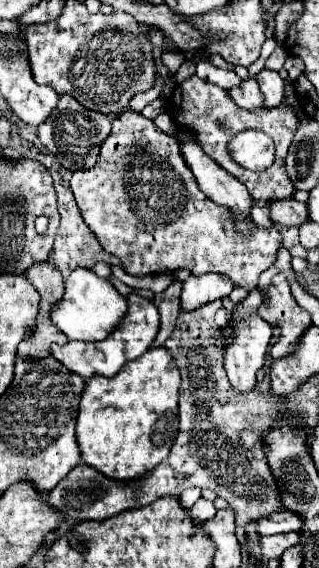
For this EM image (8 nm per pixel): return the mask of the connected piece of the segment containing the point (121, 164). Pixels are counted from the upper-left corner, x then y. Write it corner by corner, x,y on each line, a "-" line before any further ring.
124,110
112,120
112,132
100,146
98,164
82,172
72,172
70,188
86,224
98,236
104,250
118,256
124,264
124,270
132,276
162,274
182,268
188,268
194,276
202,276
206,272
222,272
228,274
230,280
240,284
246,292
252,292
258,288
260,274
274,264
276,252
282,246
282,236
276,228
254,228
252,236
238,234
230,212
214,204
198,188
194,174
182,160
178,140
156,128
152,120
134,110

